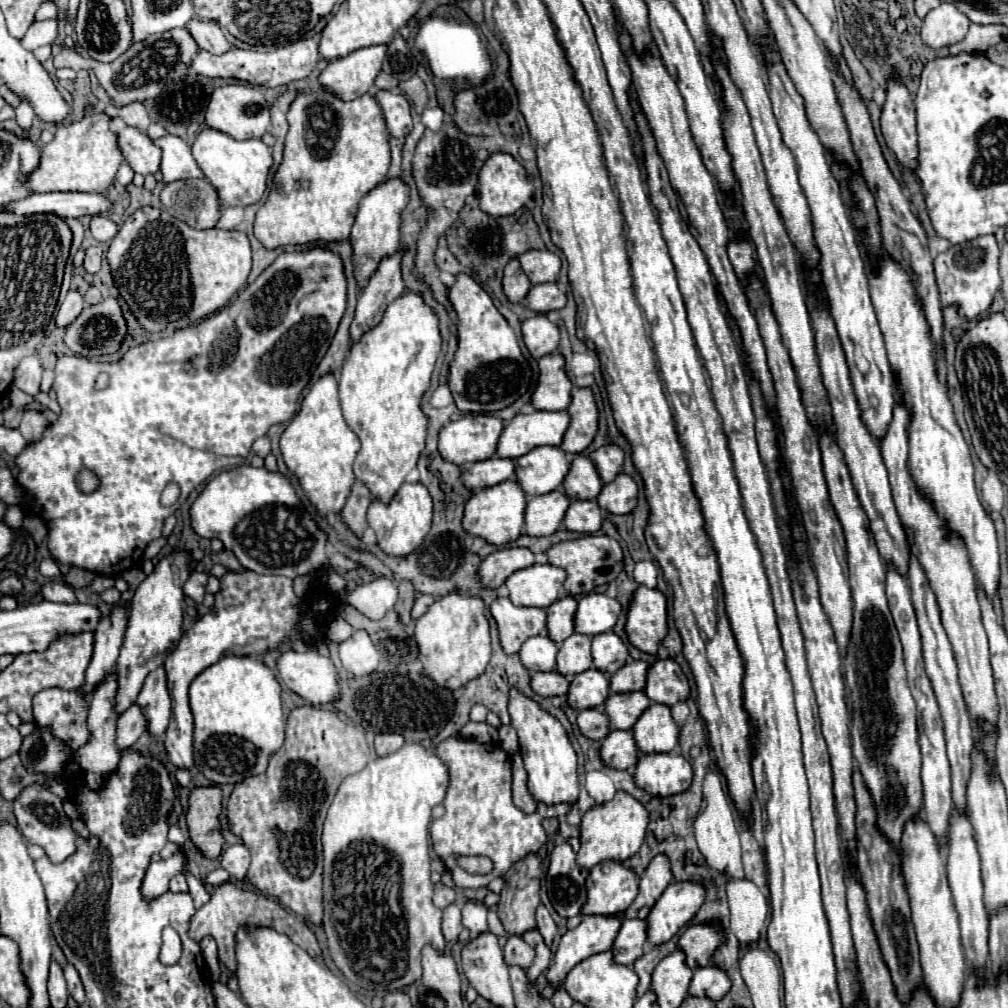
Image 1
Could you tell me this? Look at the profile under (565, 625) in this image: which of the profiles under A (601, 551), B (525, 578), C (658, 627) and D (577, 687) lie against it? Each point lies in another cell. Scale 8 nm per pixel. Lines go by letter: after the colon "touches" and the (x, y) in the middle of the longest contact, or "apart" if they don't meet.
A: touches (571, 595)
B: touches (554, 601)
C: apart
D: apart

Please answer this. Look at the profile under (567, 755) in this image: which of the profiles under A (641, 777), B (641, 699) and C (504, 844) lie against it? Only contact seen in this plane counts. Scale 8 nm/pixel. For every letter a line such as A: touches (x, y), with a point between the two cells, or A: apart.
A: apart
B: apart
C: touches (554, 803)

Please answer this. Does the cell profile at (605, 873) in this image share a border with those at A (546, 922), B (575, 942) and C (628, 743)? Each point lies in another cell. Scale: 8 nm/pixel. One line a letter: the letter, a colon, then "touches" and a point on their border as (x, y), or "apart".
A: apart
B: touches (602, 914)
C: apart

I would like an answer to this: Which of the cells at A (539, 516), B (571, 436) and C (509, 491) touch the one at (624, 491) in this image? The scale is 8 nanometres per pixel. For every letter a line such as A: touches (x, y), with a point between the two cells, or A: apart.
A: apart
B: apart
C: apart

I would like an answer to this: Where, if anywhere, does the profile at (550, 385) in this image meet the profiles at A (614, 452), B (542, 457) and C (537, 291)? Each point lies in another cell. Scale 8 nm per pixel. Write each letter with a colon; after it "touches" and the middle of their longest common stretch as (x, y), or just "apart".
A: apart
B: apart
C: apart

